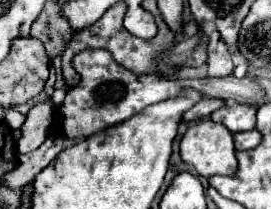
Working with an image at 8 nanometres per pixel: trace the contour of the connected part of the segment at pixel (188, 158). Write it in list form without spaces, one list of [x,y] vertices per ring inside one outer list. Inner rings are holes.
[[[210,118],[192,124],[180,142],[182,160],[204,178],[214,174],[232,176],[238,166],[234,152],[230,130]]]

